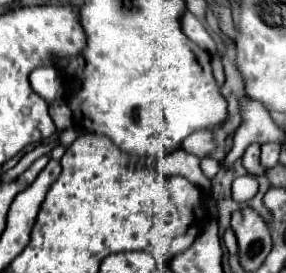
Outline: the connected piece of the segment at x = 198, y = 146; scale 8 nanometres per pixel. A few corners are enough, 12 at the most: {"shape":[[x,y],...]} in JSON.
{"shape":[[202,129],[182,141],[186,153],[200,159],[214,151],[212,129]]}

